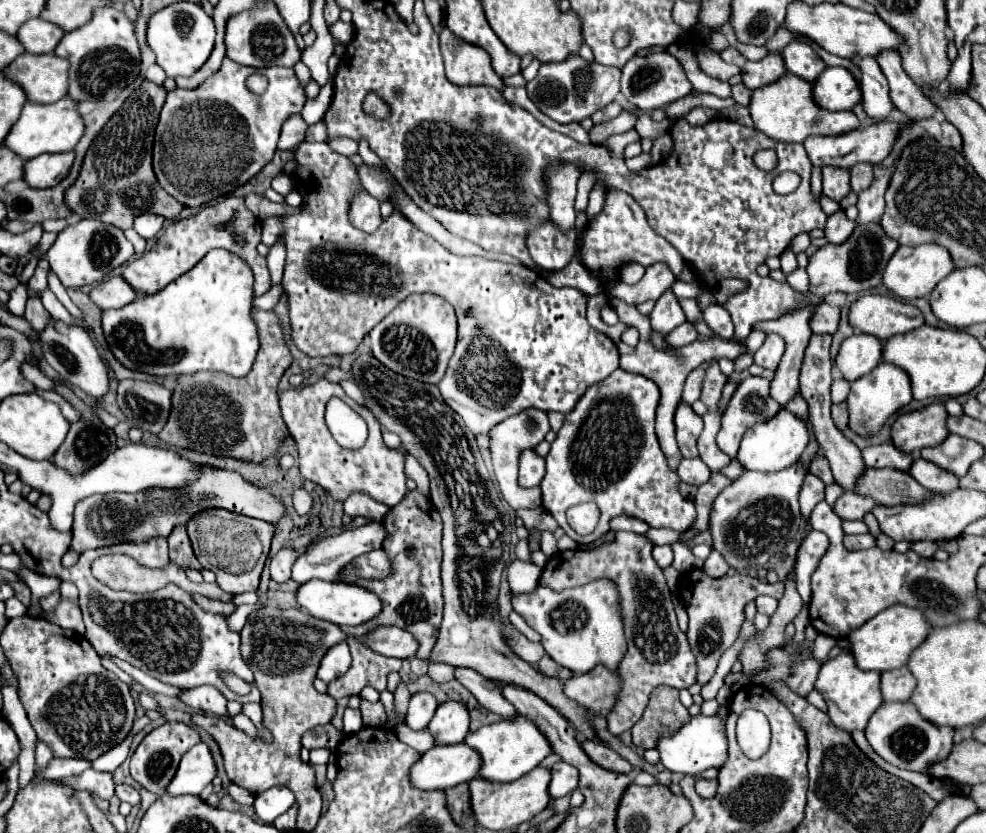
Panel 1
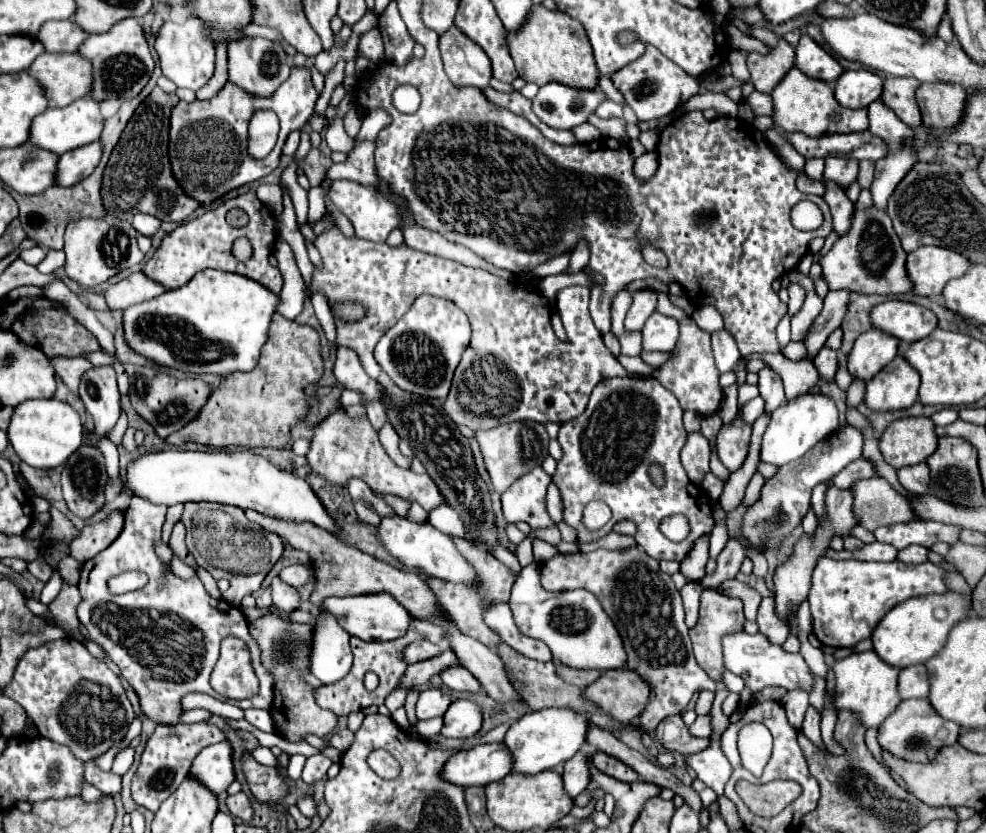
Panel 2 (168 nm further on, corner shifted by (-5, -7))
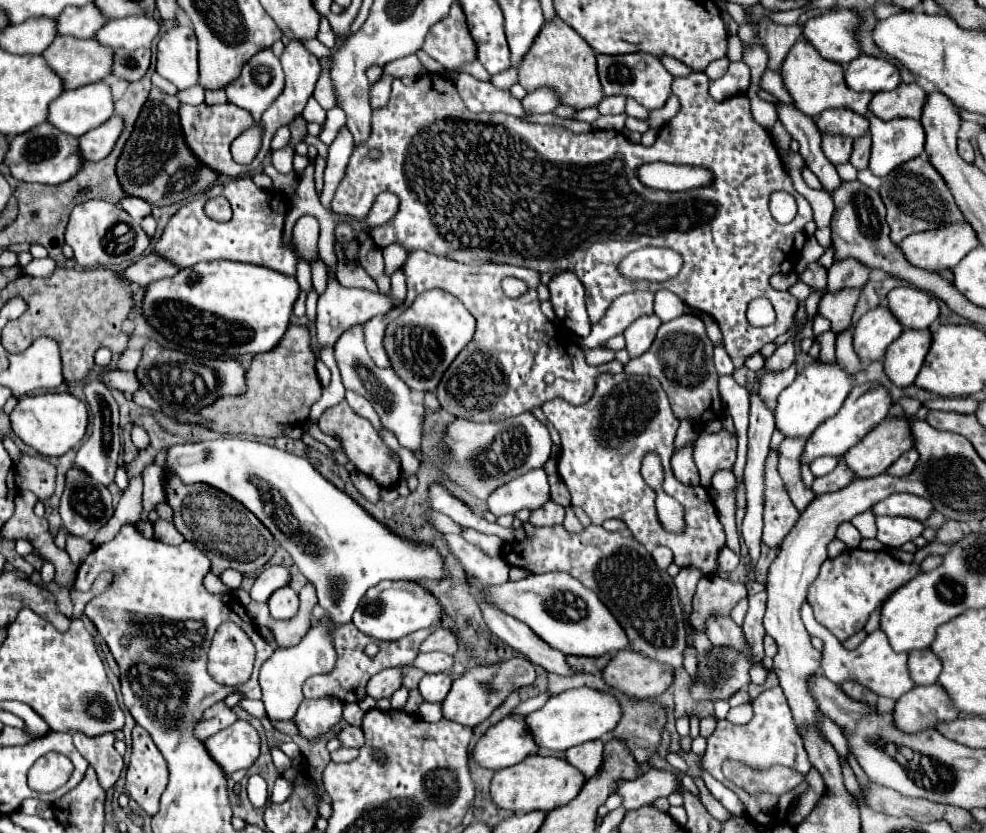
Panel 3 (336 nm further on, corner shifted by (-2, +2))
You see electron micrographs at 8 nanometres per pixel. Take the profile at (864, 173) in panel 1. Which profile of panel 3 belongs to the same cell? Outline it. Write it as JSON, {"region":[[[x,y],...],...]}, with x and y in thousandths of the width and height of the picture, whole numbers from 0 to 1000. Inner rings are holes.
{"region":[[[875,161],[875,166],[865,168],[865,182],[863,182],[861,194],[869,204],[875,204],[875,202],[881,199],[881,185],[883,185],[883,163]]]}

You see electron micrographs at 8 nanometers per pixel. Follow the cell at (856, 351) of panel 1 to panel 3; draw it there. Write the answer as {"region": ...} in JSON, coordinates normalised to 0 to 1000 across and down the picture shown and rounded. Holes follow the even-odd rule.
{"region":[[[900,367],[883,370],[865,396],[865,415],[871,430],[896,432],[900,415],[912,406],[916,391]]]}

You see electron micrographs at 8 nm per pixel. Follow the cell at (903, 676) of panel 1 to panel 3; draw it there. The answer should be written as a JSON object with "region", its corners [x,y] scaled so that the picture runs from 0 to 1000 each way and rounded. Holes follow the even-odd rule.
{"region":[[[944,778],[928,780],[922,785],[922,804],[928,821],[948,821],[954,809],[954,792],[946,785]]]}

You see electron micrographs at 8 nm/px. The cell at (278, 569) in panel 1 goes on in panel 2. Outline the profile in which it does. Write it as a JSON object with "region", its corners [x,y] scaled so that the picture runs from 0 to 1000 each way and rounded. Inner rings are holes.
{"region":[[[278,693],[276,697],[276,719],[278,719],[278,729],[284,731],[288,738],[286,743],[292,743],[290,736],[302,731],[302,709],[298,705],[294,705],[292,700],[286,700],[286,695]]]}

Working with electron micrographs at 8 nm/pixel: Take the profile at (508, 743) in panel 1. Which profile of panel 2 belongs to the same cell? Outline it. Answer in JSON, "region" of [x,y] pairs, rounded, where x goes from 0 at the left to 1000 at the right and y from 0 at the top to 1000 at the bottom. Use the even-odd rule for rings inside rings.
{"region":[[[548,851],[538,854],[529,863],[521,866],[511,882],[511,894],[519,904],[519,926],[517,928],[529,928],[529,930],[544,930],[554,923],[562,923],[566,916],[576,914],[594,890],[596,878],[596,863],[592,863],[588,856],[580,851]]]}

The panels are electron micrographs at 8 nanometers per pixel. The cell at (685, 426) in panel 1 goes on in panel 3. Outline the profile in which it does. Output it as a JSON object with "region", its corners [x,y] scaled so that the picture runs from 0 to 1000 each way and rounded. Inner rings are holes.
{"region":[[[697,533],[683,545],[681,562],[689,579],[693,579],[697,583],[709,583],[709,567],[703,555],[703,533]]]}

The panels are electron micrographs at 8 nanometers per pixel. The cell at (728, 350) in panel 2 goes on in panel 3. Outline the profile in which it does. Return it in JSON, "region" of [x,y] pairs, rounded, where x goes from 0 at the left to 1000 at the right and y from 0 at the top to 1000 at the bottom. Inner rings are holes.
{"region":[[[725,415],[725,427],[723,427],[723,432],[725,432],[725,442],[727,442],[727,449],[729,449],[729,451],[743,449],[745,439],[743,439],[743,435],[741,435],[741,430],[737,427],[737,423],[735,423],[733,415]]]}

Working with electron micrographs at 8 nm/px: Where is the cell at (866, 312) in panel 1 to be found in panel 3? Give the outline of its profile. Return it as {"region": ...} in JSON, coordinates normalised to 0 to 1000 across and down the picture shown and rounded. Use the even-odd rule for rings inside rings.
{"region":[[[926,343],[906,346],[902,351],[902,370],[918,394],[936,396],[950,387],[952,363],[938,348]]]}

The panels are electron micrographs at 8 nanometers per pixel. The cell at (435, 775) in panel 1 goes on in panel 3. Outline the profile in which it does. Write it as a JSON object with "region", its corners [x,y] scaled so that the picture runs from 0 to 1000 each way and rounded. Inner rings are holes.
{"region":[[[516,857],[502,872],[498,872],[480,900],[484,917],[506,924],[530,915],[532,908],[543,905],[547,898],[532,872],[532,860]]]}

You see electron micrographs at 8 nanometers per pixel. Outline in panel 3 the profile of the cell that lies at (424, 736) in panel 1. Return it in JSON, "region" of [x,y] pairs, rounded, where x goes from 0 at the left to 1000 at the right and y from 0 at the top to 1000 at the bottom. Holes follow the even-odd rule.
{"region":[[[551,831],[551,833],[547,833],[547,836],[543,836],[543,838],[532,840],[532,843],[528,843],[528,845],[520,852],[520,857],[530,857],[530,860],[534,860],[534,857],[539,857],[539,855],[547,852],[547,850],[557,840],[557,836],[559,836],[559,833]]]}

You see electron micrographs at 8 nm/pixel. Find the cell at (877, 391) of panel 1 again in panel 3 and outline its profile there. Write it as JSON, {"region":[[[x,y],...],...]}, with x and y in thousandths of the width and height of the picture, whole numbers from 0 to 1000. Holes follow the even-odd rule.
{"region":[[[944,394],[918,396],[898,425],[898,447],[910,463],[924,463],[944,415]]]}

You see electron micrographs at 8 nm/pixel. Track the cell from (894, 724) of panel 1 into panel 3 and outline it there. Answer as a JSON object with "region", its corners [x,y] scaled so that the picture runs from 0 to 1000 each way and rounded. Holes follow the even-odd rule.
{"region":[[[928,824],[910,840],[908,869],[918,879],[934,879],[948,874],[950,867],[969,864],[973,855],[965,848],[965,838],[956,824]]]}

